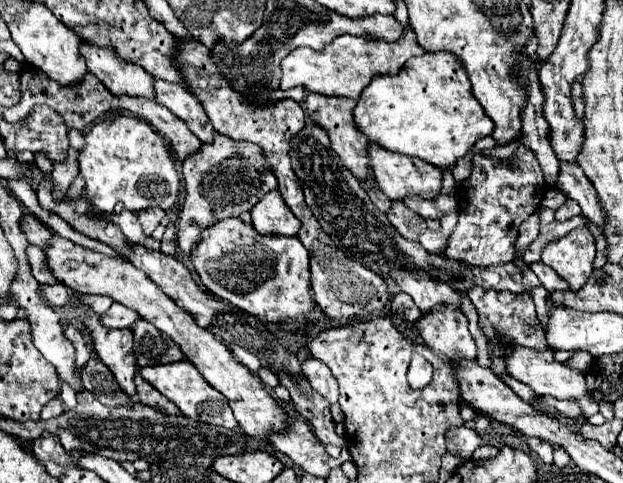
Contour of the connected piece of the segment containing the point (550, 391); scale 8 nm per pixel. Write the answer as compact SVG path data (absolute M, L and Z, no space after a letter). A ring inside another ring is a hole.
M494 335L492 337L492 345L496 349L502 349L502 357L506 361L506 371L526 383L528 387L532 387L538 395L552 395L556 399L578 399L580 407L582 407L582 413L586 417L598 413L598 403L594 403L590 397L588 397L588 387L586 387L586 381L584 381L584 373L576 371L576 369L570 369L566 367L564 363L558 363L554 361L554 353L550 349L546 351L538 351L538 349L530 349L530 347L522 347L522 345L506 345L502 335Z

